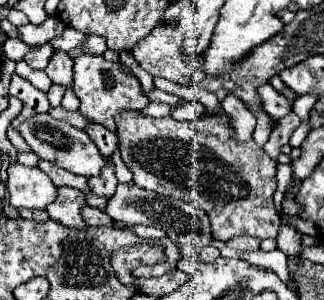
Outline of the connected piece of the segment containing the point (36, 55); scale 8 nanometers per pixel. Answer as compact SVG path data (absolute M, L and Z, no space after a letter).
M49 43L39 45L39 47L31 47L29 53L25 55L27 65L33 67L33 69L45 69L49 59L51 59L51 45Z

